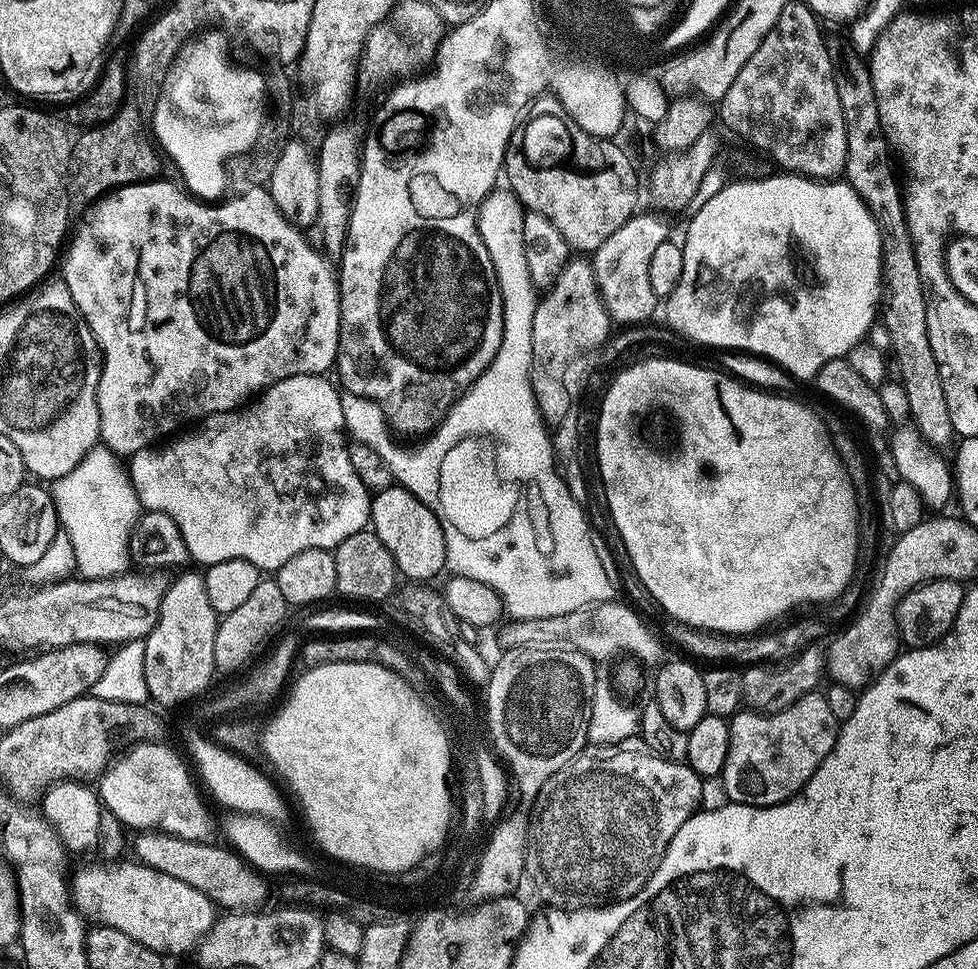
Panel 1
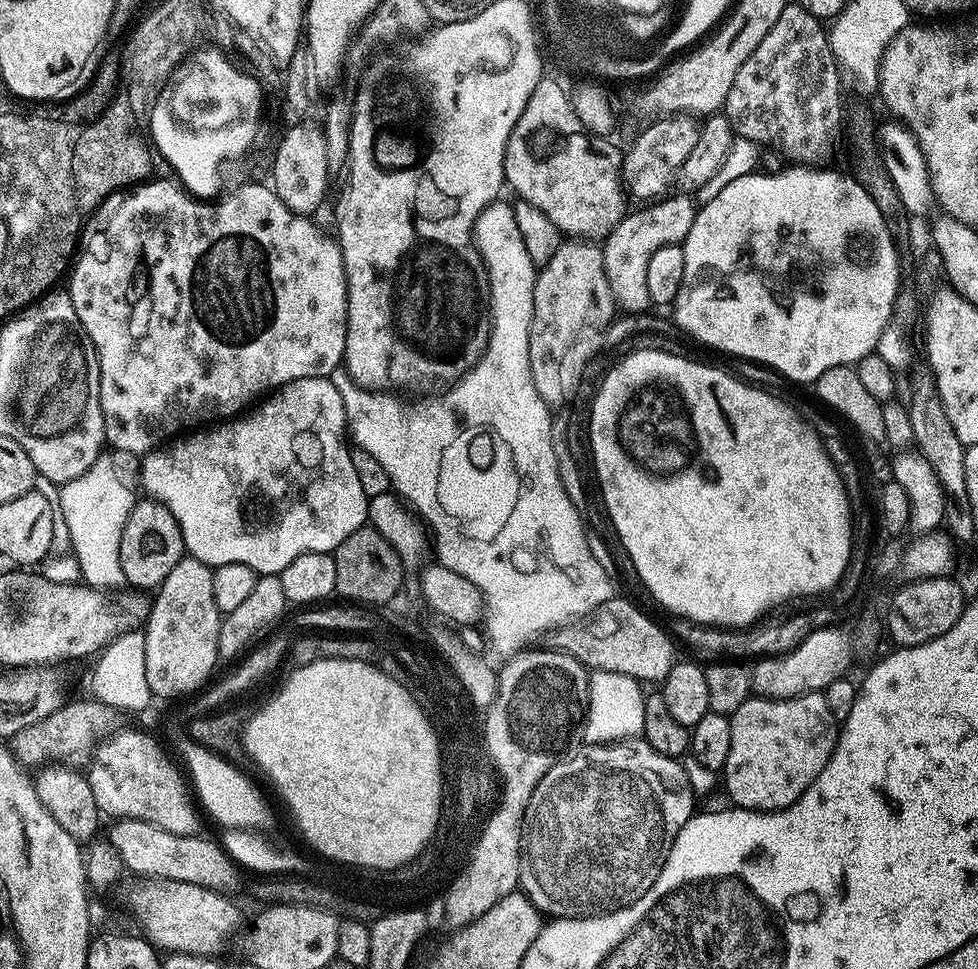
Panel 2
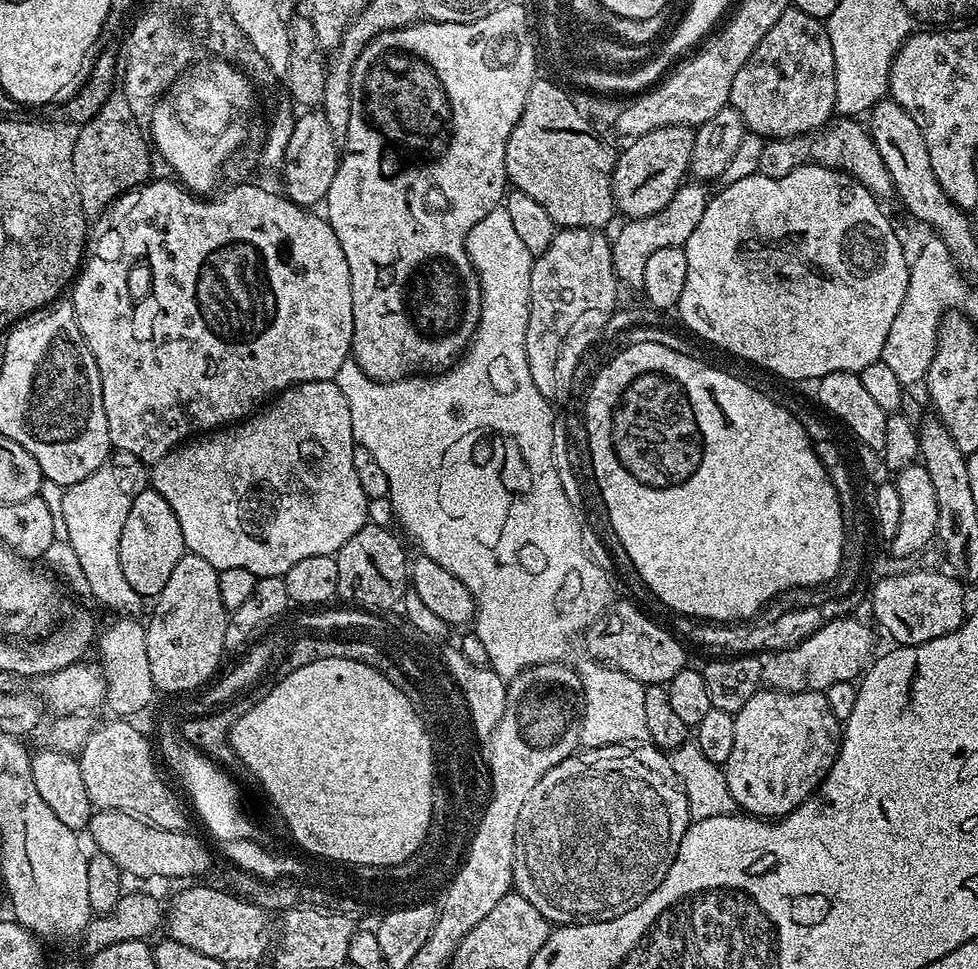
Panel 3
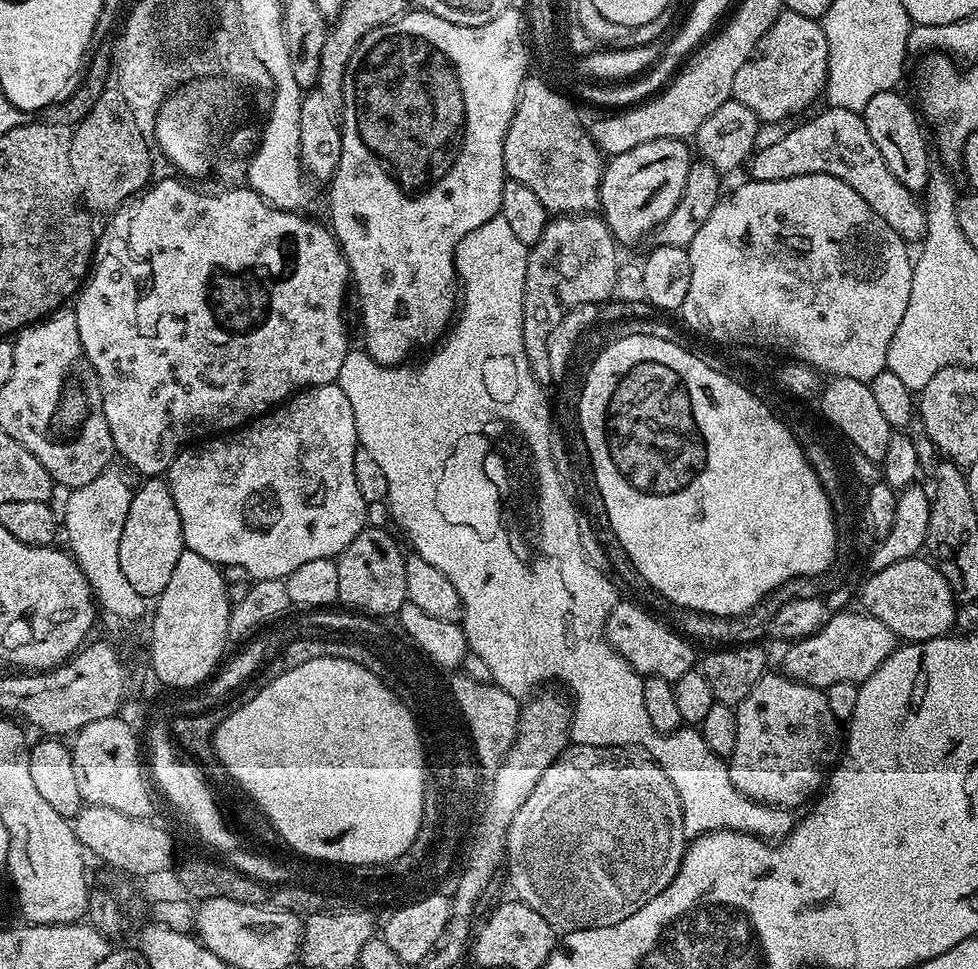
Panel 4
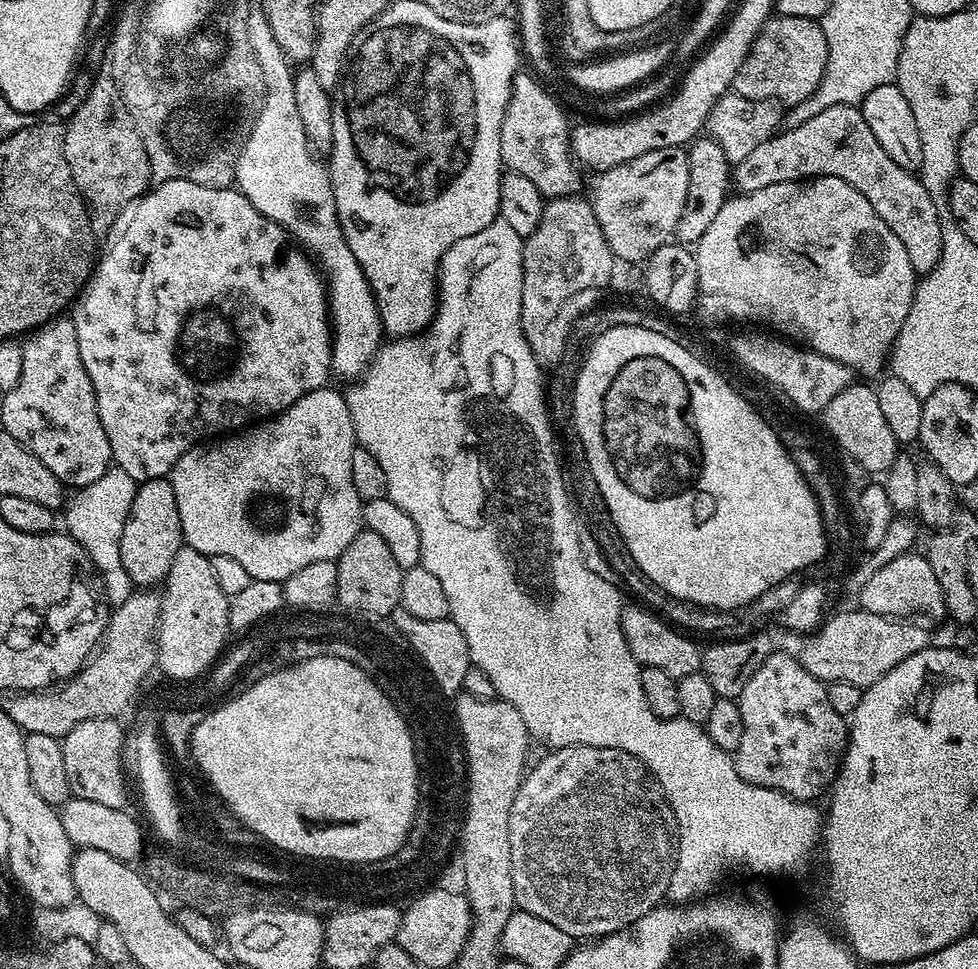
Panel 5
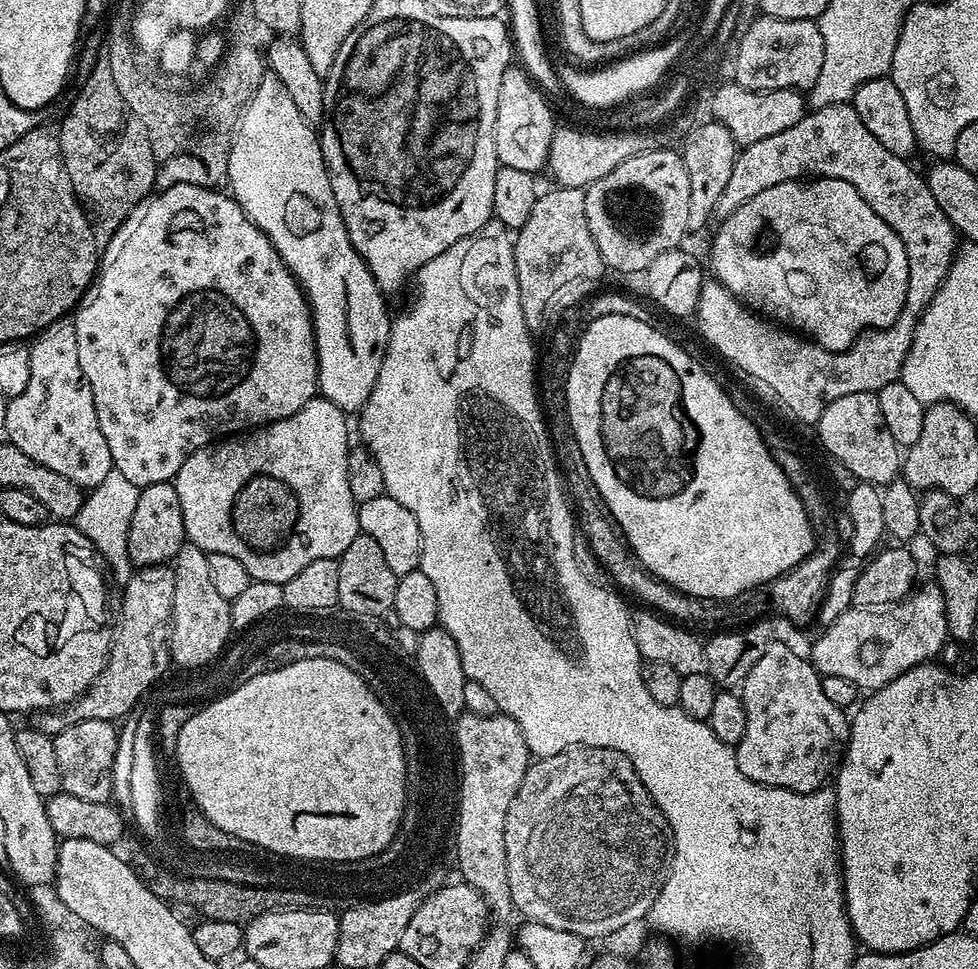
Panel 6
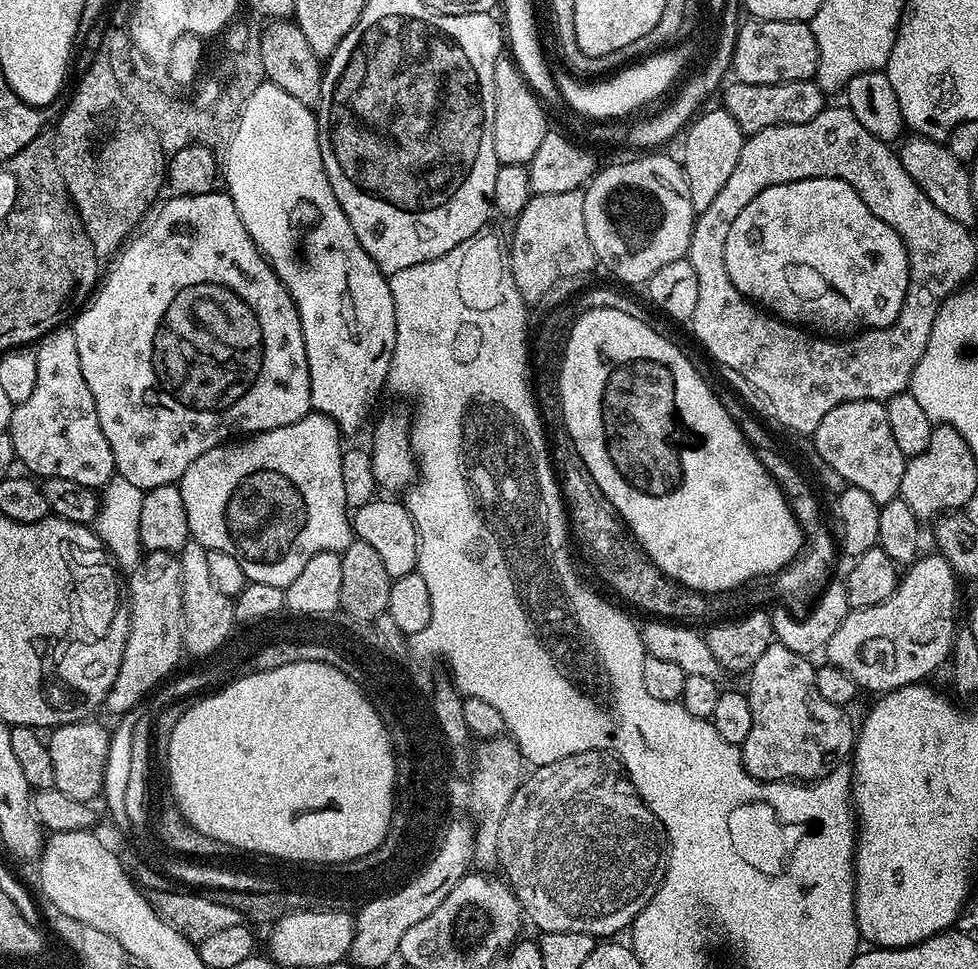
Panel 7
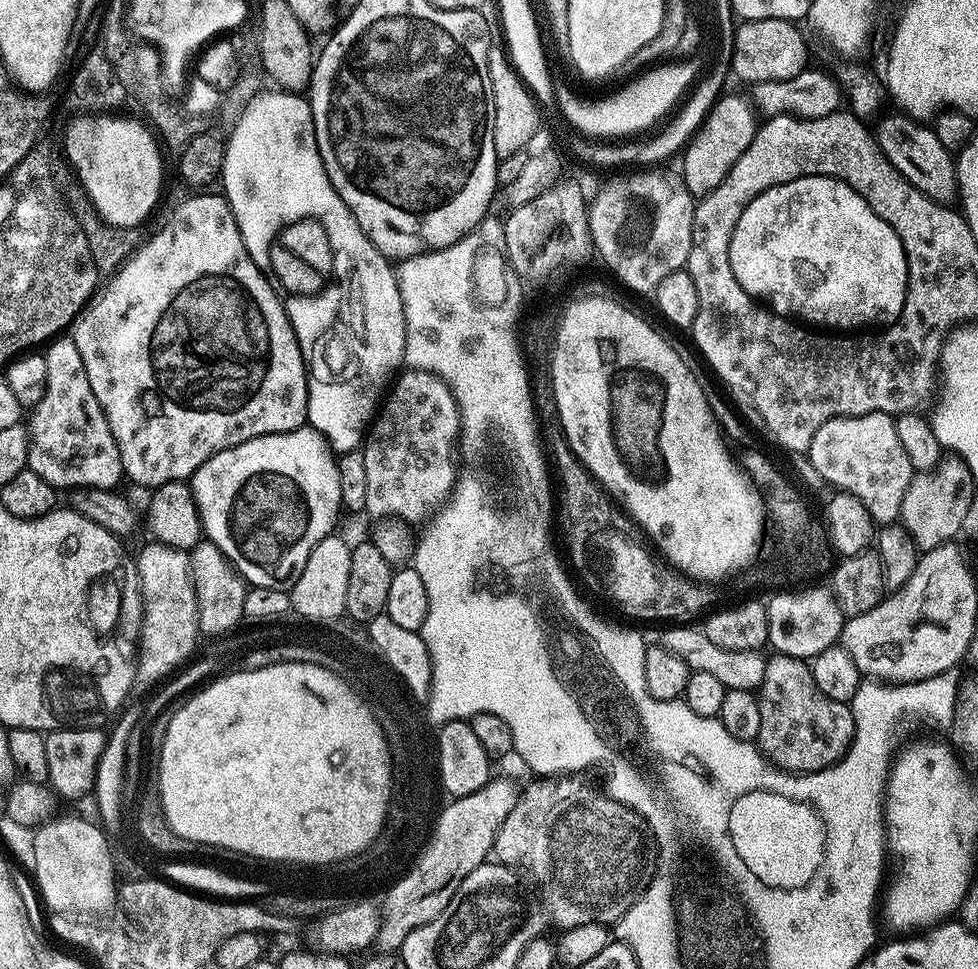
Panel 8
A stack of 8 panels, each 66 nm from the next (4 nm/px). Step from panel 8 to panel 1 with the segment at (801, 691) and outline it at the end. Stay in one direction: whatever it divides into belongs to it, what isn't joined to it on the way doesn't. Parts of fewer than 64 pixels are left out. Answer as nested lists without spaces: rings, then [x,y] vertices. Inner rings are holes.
[[[819,691],[808,692],[798,702],[786,706],[777,712],[757,712],[741,710],[731,717],[728,725],[730,730],[730,754],[726,754],[726,766],[722,773],[724,792],[729,801],[734,804],[749,804],[765,808],[781,804],[797,796],[806,786],[806,782],[822,766],[826,754],[834,750],[838,721],[828,705],[827,695]]]

